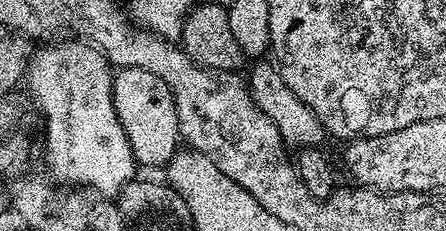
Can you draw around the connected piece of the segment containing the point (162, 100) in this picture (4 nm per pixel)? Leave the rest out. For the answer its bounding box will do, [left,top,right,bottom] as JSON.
[114,67,180,166]

